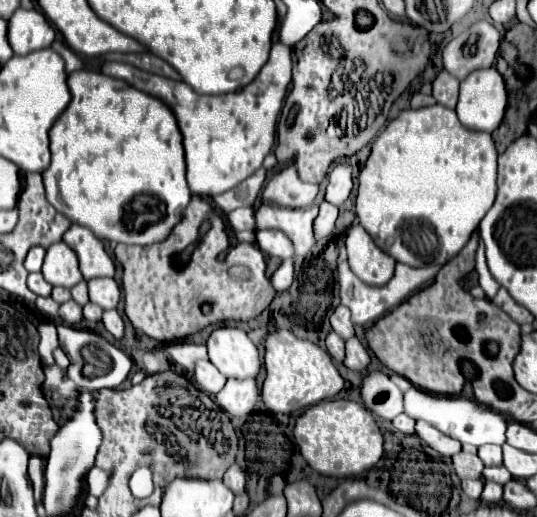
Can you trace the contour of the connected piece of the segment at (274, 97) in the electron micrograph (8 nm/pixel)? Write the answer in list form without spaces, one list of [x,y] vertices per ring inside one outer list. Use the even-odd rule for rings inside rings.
[[[274,44],[268,62],[262,66],[258,76],[240,92],[222,94],[222,96],[202,96],[196,94],[188,84],[168,80],[156,74],[142,72],[130,64],[108,62],[102,66],[102,72],[114,78],[128,82],[130,86],[160,98],[174,112],[180,132],[184,136],[186,150],[186,178],[192,194],[198,196],[216,196],[234,186],[244,178],[254,174],[268,152],[274,146],[276,120],[286,96],[290,82],[290,48],[284,44]]]

